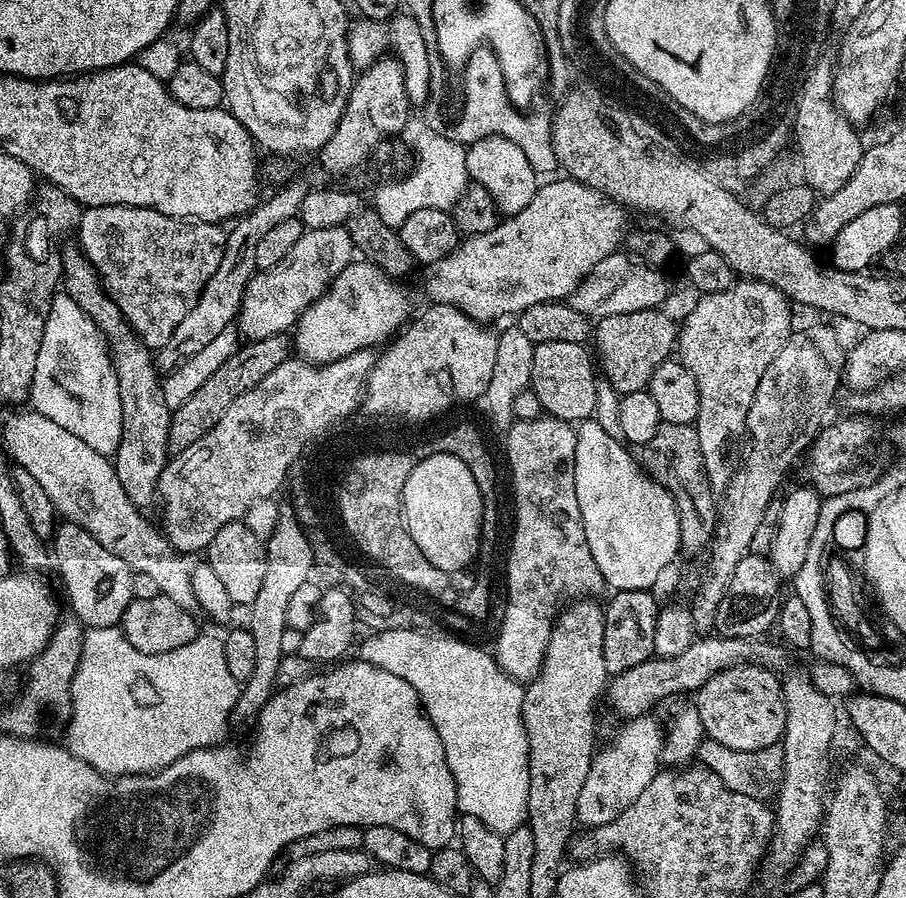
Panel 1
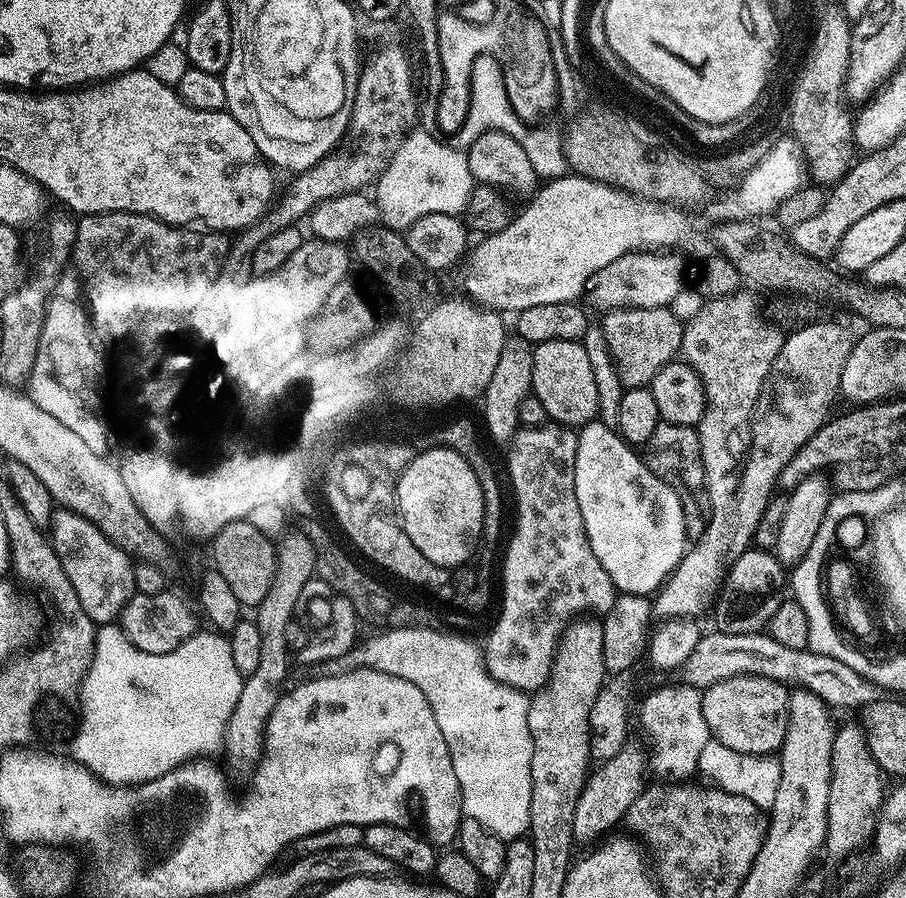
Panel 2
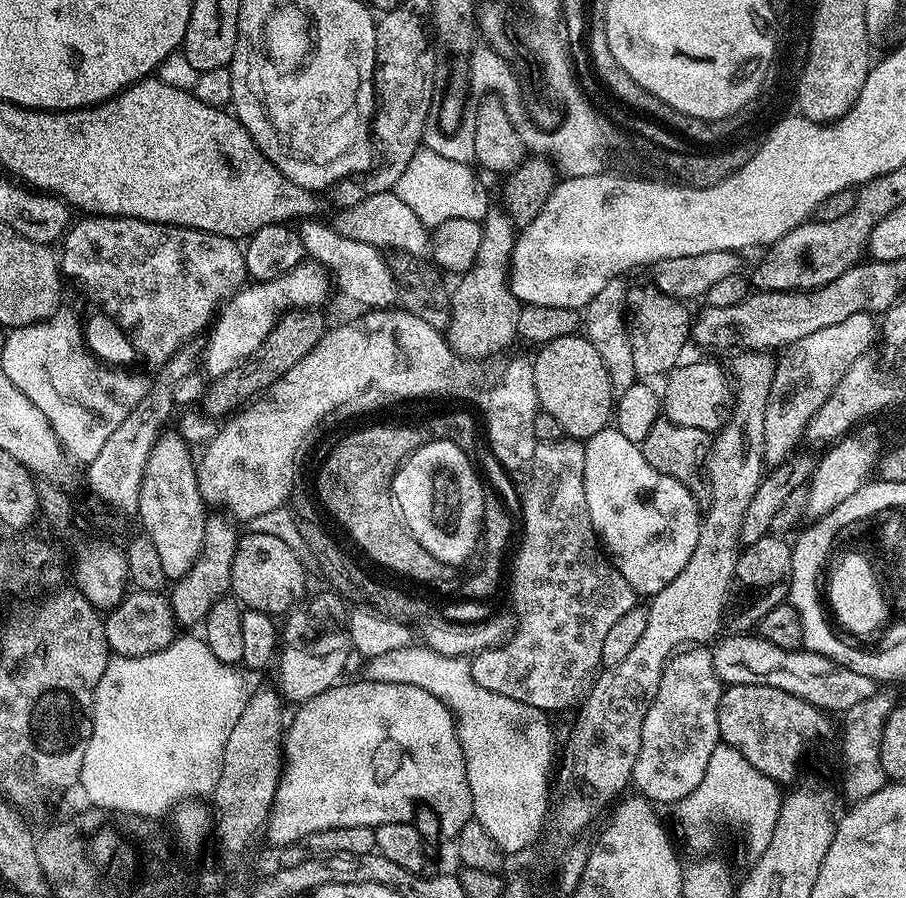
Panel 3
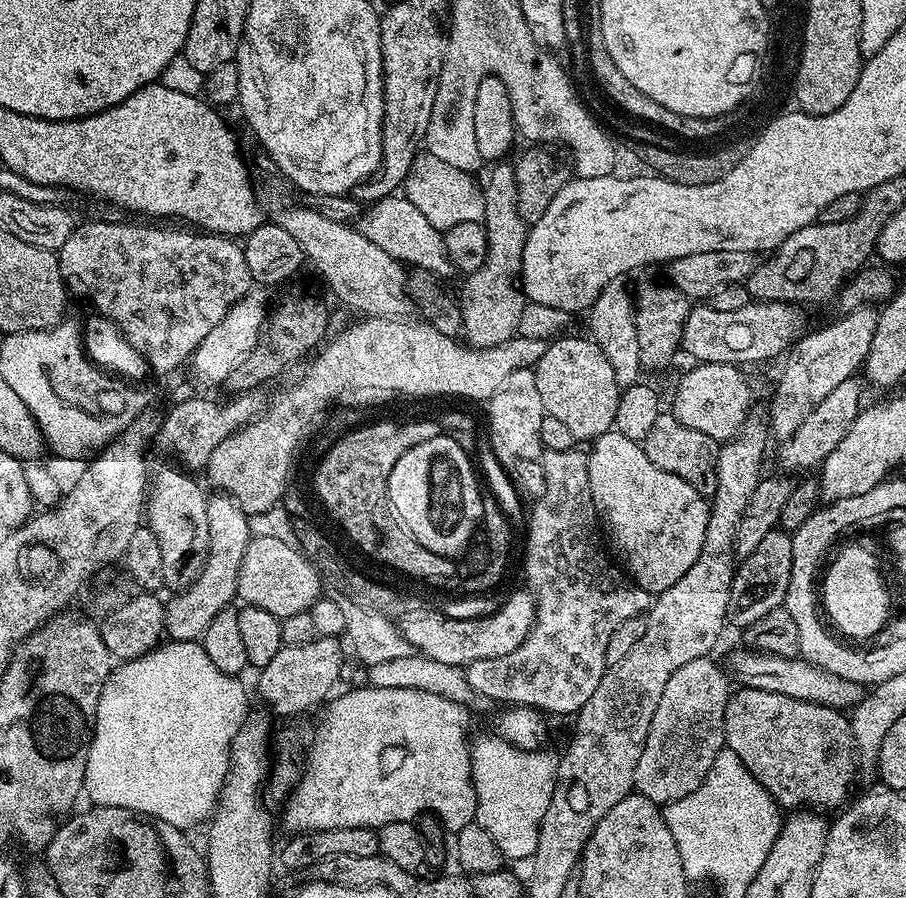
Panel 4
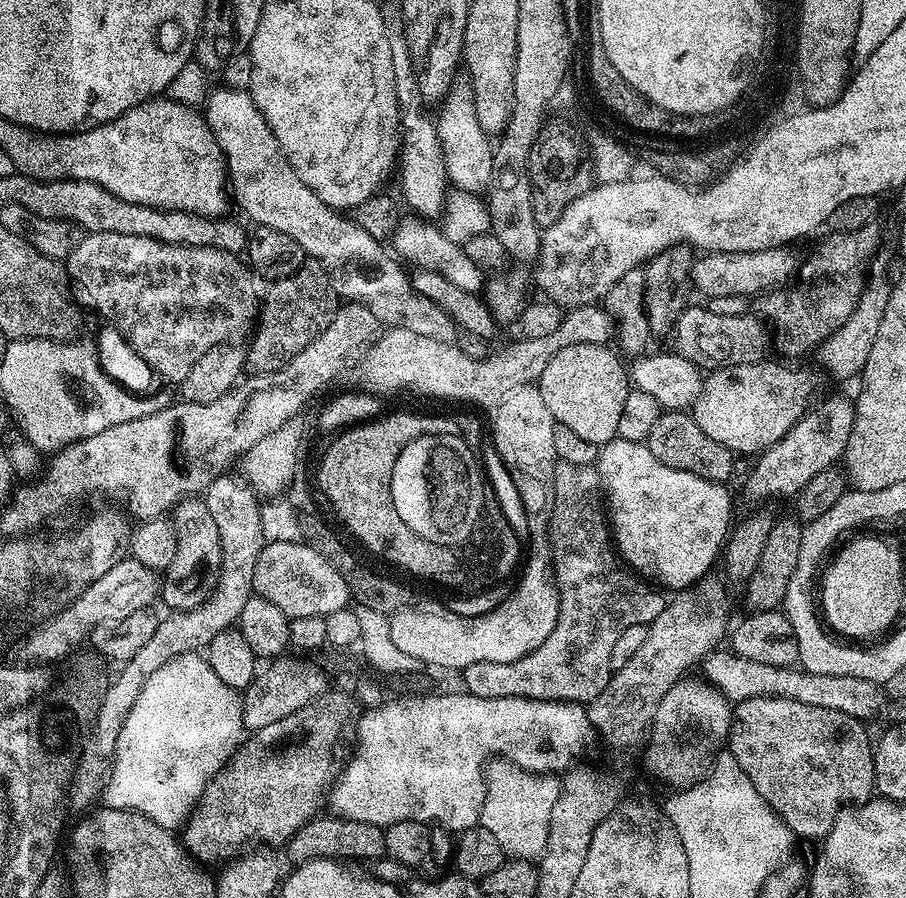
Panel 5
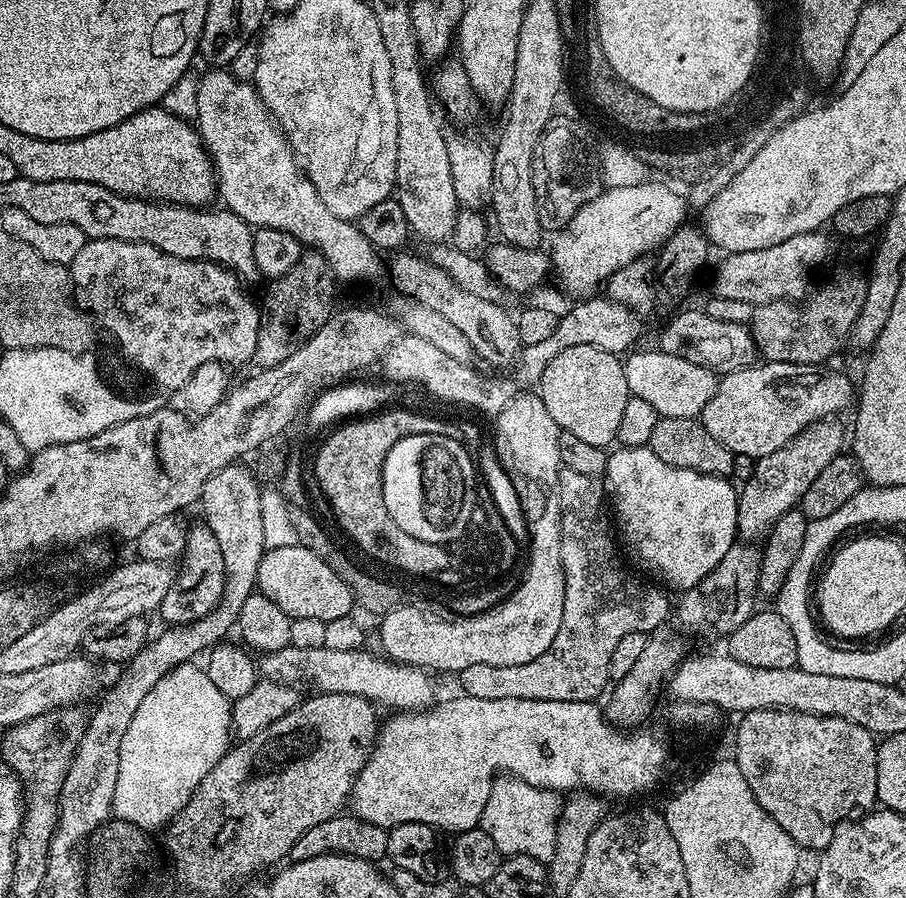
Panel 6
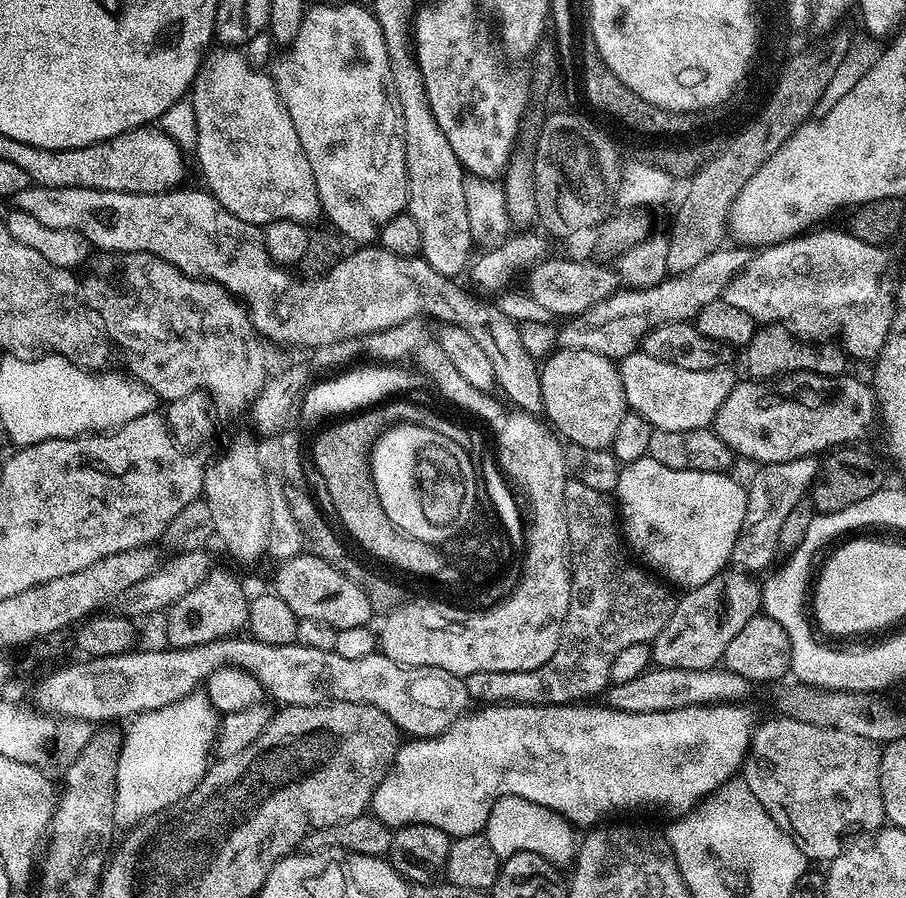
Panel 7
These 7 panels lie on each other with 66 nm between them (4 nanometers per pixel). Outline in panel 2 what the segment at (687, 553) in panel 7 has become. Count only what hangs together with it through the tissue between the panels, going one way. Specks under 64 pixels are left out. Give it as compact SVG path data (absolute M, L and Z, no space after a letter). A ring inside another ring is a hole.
M593 422L579 429L574 490L578 510L582 510L582 522L586 522L590 546L594 554L598 554L598 562L602 562L602 570L610 574L617 593L651 597L663 588L665 580L672 575L690 544L680 495L645 466L641 453L623 440L615 427Z

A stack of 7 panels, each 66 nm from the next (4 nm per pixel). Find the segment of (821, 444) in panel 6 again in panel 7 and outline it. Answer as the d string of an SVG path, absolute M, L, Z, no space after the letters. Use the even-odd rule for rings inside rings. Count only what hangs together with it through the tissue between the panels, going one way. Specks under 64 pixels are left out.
M816 456L794 458L790 462L766 464L755 469L752 481L747 481L748 501L746 502L746 518L742 522L742 530L738 534L738 542L734 542L731 563L737 569L751 574L759 574L763 568L773 567L772 559L780 552L778 530L782 530L782 522L794 506L798 506L809 495L812 483L816 481L818 460Z

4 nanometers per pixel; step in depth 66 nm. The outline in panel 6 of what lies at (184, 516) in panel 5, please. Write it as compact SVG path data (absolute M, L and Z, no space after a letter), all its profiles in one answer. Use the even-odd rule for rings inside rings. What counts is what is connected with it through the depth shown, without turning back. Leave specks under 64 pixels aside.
M197 522L188 528L188 541L184 547L182 563L178 575L173 579L166 598L162 598L158 609L168 626L177 624L193 624L208 616L218 606L224 593L224 563L222 562L222 546L218 546L218 538L208 528L207 524ZM184 564L184 565L183 565Z

